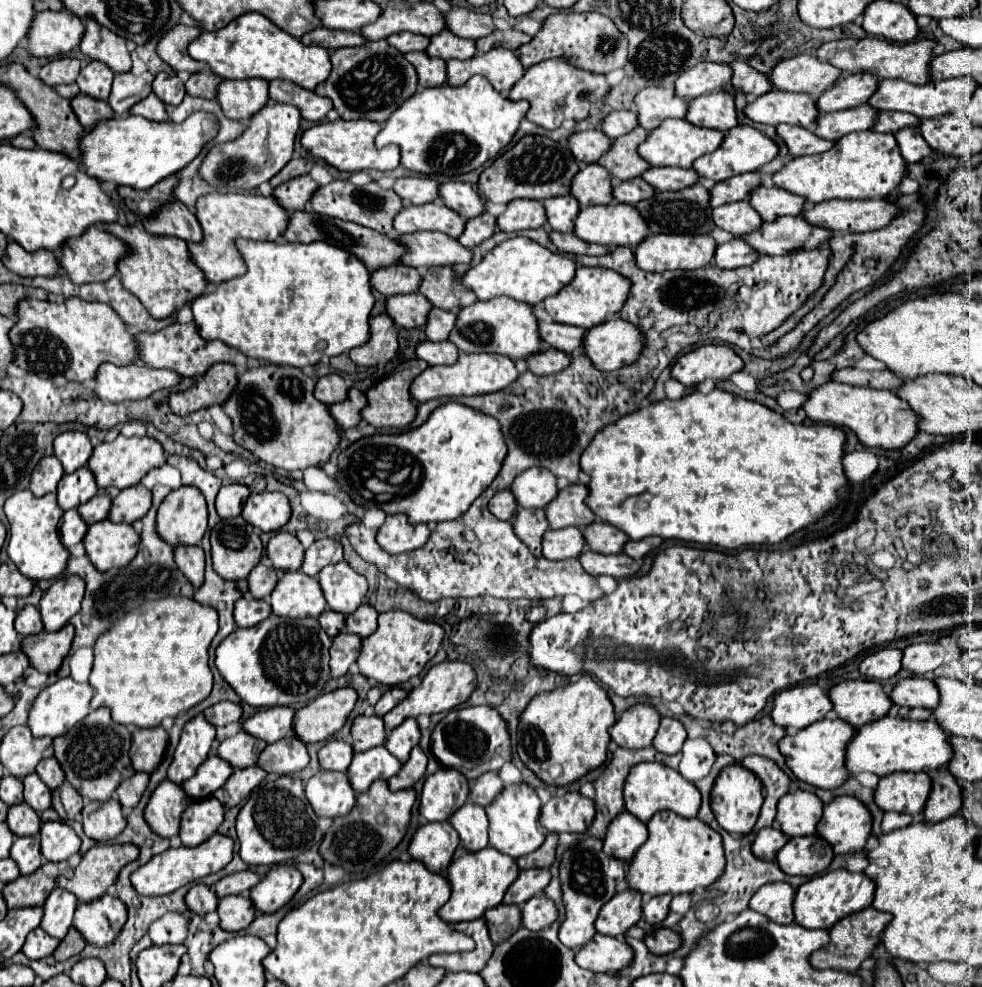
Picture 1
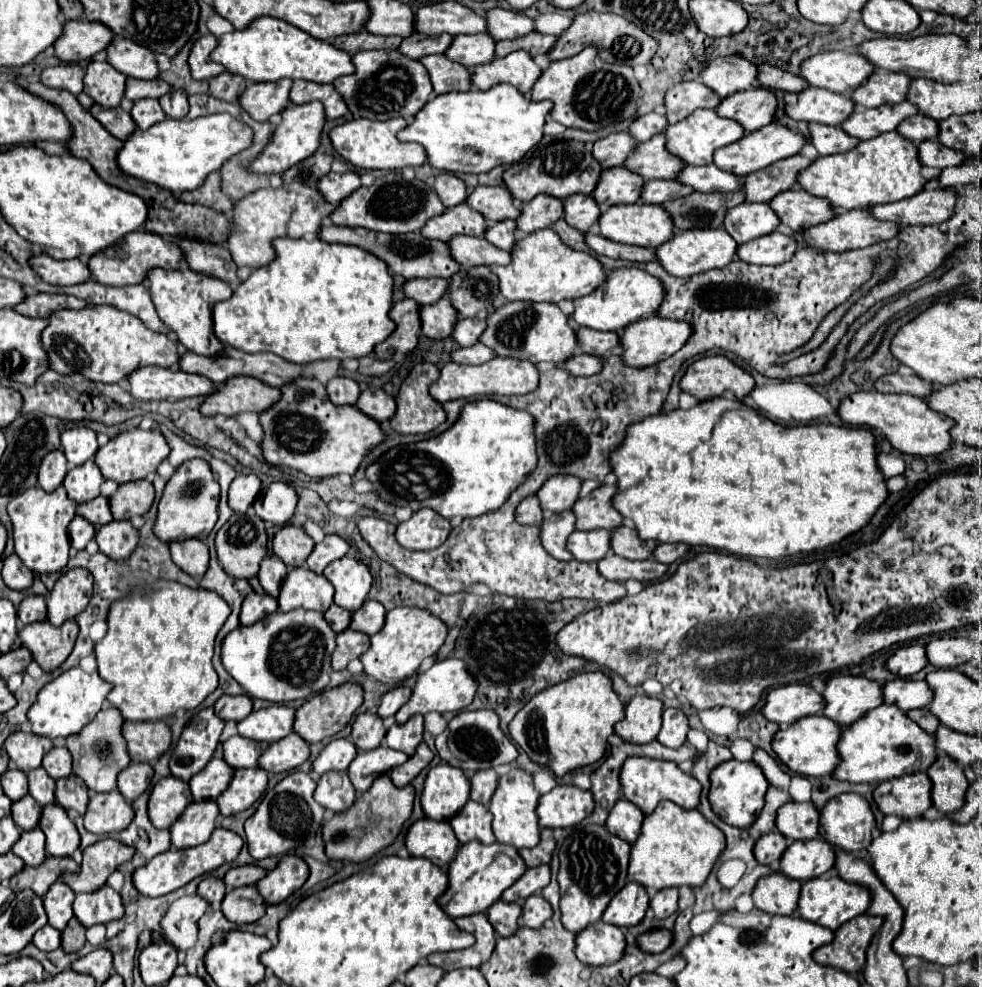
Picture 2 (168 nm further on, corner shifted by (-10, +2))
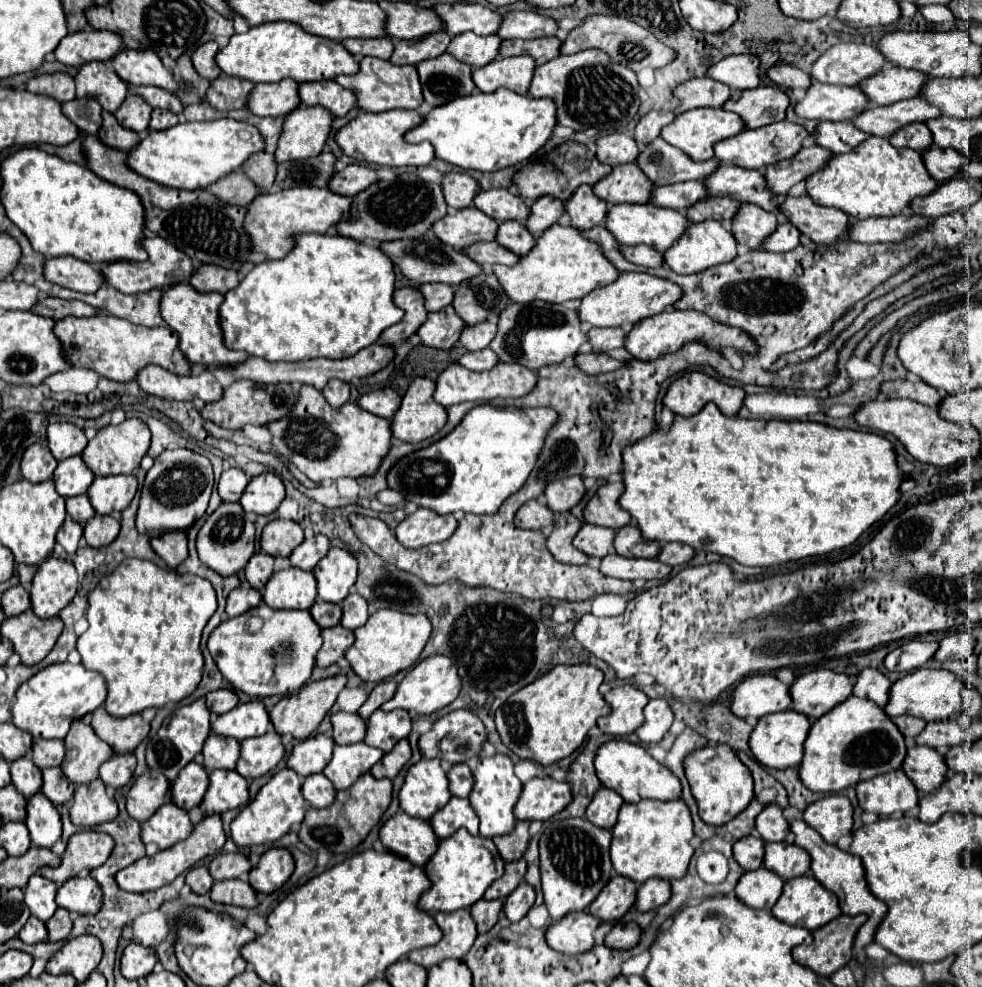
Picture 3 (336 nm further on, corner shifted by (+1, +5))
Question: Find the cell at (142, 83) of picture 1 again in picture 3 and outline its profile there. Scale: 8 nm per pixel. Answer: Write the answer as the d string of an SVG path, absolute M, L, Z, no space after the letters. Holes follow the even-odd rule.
M133 87L137 95L141 95L151 107L157 107L157 109L167 109L175 115L181 115L183 113L183 103L173 95L173 93L167 93L159 87Z

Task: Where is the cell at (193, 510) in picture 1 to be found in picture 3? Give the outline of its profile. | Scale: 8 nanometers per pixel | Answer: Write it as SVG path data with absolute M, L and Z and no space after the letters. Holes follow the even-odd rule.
M167 449L155 457L153 467L145 475L141 501L137 511L137 531L157 535L163 531L183 531L191 527L207 509L213 489L213 469L207 457L189 449Z

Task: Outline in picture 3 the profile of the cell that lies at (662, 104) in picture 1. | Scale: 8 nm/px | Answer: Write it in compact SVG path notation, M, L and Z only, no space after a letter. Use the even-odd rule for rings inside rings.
M711 77L689 79L675 89L675 95L681 99L677 113L697 109L697 107L723 107L731 97L731 87L715 81Z

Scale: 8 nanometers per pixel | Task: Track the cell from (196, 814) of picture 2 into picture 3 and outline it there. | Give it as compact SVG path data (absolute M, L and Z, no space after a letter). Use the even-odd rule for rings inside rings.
M167 803L155 811L147 823L141 823L141 841L145 845L155 843L159 849L165 849L183 841L191 829L193 825L189 821L189 813L173 803Z

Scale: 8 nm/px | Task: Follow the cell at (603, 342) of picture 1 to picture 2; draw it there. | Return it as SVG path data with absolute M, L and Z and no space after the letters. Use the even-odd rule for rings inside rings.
M660 316L636 320L636 322L628 324L622 334L618 334L620 336L620 348L622 348L622 362L626 366L642 368L642 366L652 366L660 360L666 360L684 346L690 332L692 332L692 328L686 322L678 322L678 320L666 320Z

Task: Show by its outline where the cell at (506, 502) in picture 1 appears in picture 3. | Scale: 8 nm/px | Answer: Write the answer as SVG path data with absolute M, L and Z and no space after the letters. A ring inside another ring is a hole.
M527 501L515 515L515 525L523 529L543 529L555 523L555 513L541 501Z

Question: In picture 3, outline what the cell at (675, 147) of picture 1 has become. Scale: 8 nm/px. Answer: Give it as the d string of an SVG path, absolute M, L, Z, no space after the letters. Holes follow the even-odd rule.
M705 107L705 109L691 109L691 111L683 111L681 115L675 117L673 123L669 123L667 127L661 129L661 137L681 149L683 153L687 153L691 159L695 161L707 161L713 157L713 145L723 141L723 139L729 139L731 135L737 135L745 129L745 123L743 119L737 115L737 113L729 113L725 109L711 109L711 107Z

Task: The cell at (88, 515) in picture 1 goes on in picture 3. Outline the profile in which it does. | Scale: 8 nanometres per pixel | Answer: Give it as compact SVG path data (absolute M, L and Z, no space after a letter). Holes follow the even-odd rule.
M87 495L65 499L65 507L67 507L67 515L79 525L85 525L95 515L95 509L91 507L91 501Z

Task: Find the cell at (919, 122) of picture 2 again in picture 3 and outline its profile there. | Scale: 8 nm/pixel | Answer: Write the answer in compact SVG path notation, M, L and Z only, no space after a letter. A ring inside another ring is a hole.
M913 123L913 125L907 125L907 127L899 129L897 133L893 133L889 137L889 143L895 145L897 149L909 147L915 151L927 151L933 145L933 137L925 123Z

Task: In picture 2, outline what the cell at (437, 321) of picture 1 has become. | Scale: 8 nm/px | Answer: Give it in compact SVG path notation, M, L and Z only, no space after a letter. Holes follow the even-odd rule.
M462 318L458 324L454 324L452 340L456 340L460 346L472 346L478 342L478 336L486 328L486 322L482 318Z

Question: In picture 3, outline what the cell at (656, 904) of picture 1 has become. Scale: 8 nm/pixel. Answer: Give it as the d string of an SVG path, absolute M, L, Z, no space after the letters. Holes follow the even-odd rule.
M647 879L637 889L635 907L639 911L653 911L667 903L671 897L671 885L667 879Z

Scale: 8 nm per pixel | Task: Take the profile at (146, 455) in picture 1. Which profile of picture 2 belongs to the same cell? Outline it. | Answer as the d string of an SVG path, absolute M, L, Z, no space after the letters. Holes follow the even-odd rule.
M134 428L130 432L122 432L122 434L114 436L106 446L102 446L94 456L94 462L98 464L98 468L106 480L124 484L124 482L134 482L134 480L146 478L150 472L156 472L156 466L162 460L166 460L168 454L170 454L170 446L166 444L160 430L146 432L146 430Z

